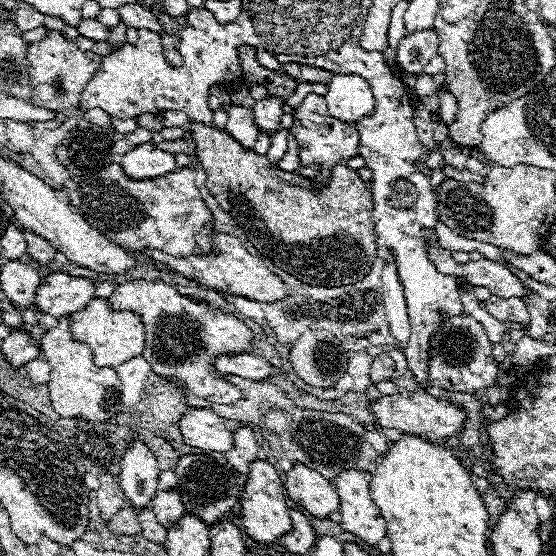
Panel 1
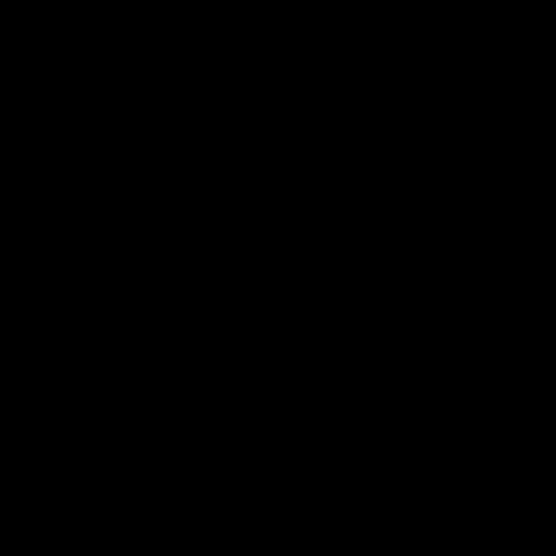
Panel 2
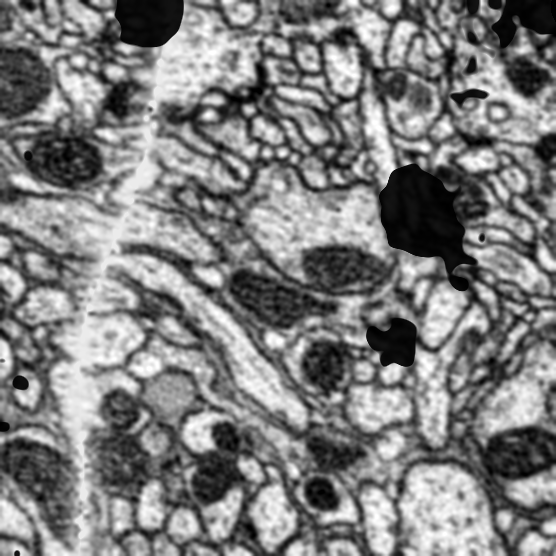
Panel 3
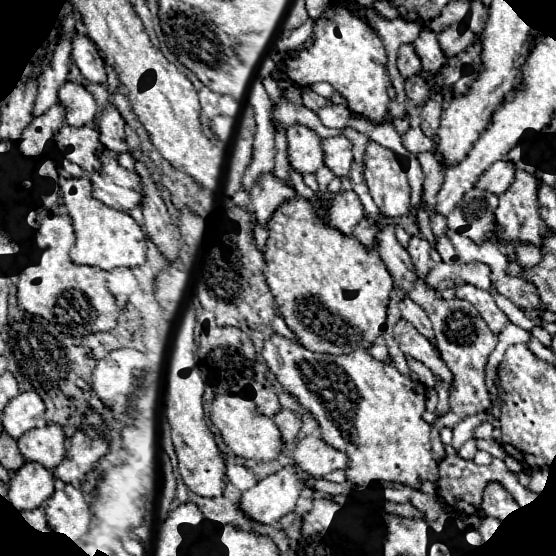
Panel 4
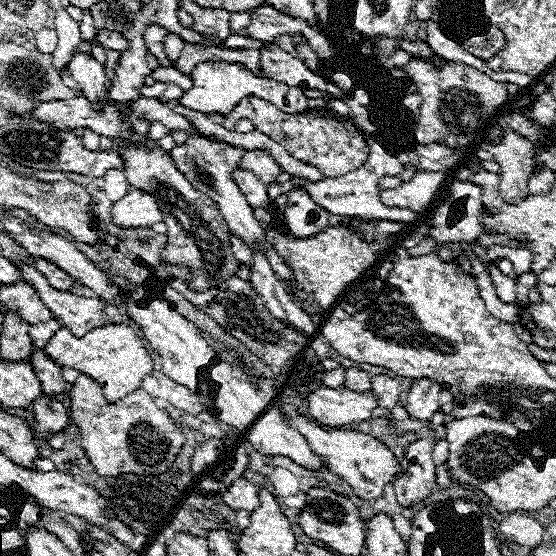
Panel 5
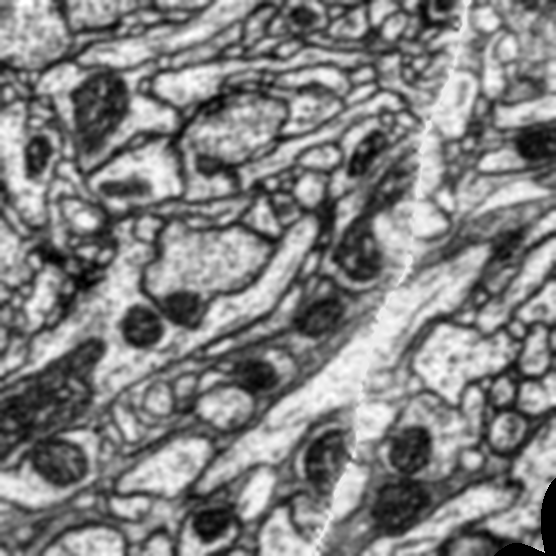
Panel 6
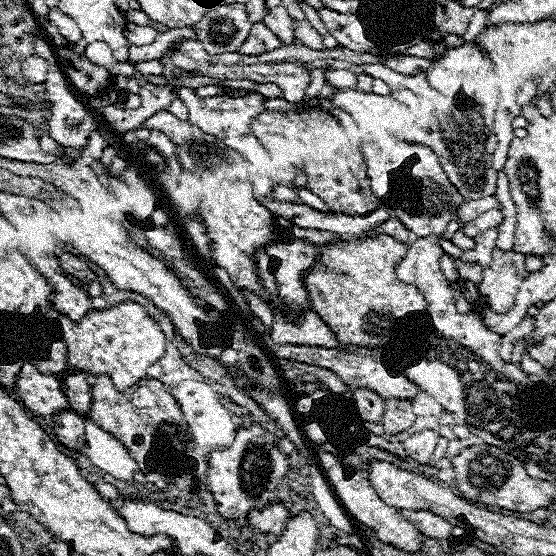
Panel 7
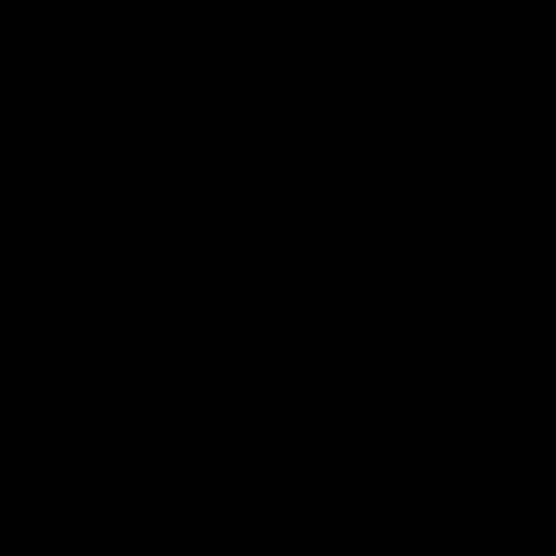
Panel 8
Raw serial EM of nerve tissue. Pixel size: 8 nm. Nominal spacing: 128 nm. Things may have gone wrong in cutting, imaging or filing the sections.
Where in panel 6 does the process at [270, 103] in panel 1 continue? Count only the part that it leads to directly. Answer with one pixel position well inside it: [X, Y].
[326, 157]

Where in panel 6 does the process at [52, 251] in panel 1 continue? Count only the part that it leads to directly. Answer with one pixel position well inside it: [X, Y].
[496, 284]

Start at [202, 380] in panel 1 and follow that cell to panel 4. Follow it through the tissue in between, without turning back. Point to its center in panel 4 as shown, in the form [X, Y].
[118, 188]

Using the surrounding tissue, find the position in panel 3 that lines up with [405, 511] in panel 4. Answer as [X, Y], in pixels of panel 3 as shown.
[537, 372]

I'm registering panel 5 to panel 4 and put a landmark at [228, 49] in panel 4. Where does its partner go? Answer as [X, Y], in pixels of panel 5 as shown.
[82, 137]

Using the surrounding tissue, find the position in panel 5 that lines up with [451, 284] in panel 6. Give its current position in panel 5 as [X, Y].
[110, 285]

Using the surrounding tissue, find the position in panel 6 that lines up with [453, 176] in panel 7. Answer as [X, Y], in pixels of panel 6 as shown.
[104, 168]

